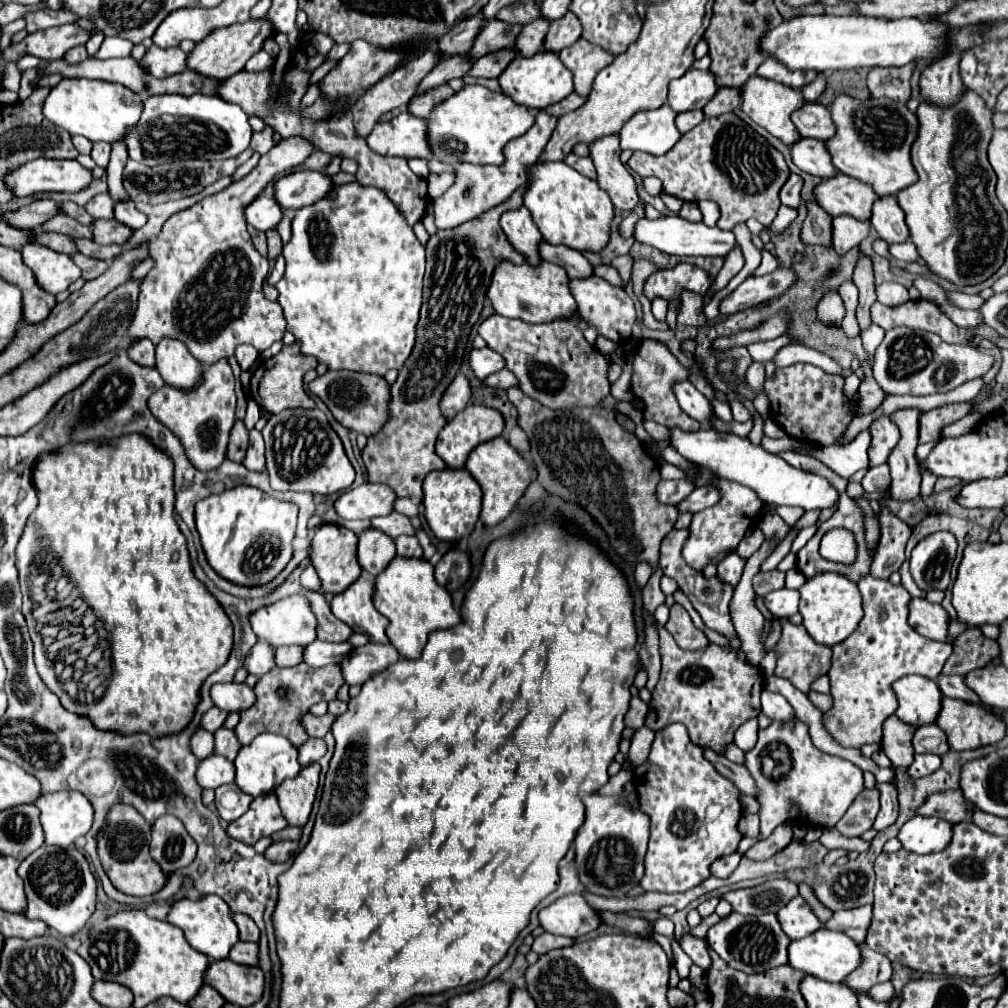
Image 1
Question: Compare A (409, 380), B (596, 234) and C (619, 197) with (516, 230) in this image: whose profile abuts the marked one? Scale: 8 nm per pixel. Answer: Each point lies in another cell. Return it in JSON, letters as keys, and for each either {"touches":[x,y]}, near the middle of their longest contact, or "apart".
{"A":{"touches":[507,236]},"B":{"touches":[533,221]},"C":"apart"}

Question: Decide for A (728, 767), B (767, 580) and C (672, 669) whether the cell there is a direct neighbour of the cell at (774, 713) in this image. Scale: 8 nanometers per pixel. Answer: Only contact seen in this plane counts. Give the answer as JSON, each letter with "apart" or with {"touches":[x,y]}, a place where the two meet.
{"A":"apart","B":"apart","C":{"touches":[759,699]}}

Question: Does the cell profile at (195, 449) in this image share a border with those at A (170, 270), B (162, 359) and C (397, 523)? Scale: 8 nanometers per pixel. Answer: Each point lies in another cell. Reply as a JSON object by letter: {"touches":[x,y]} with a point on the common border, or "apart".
{"A":{"touches":[216,362]},"B":{"touches":[188,391]},"C":"apart"}

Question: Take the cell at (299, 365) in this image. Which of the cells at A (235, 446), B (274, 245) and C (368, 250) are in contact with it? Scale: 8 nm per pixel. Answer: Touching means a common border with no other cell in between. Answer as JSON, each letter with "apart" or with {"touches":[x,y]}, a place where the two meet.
{"A":"apart","B":"apart","C":{"touches":[305,355]}}

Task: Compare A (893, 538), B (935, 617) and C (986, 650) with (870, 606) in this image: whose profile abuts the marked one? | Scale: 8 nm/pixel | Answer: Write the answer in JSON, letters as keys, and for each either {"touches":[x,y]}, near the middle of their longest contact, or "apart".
{"A":{"touches":[878,578]},"B":{"touches":[920,632]},"C":{"touches":[947,657]}}

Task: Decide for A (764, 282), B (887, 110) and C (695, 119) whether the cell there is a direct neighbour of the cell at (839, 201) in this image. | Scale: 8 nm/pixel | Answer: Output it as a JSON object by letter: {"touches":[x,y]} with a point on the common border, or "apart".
{"A":"apart","B":{"touches":[863,182]},"C":"apart"}

